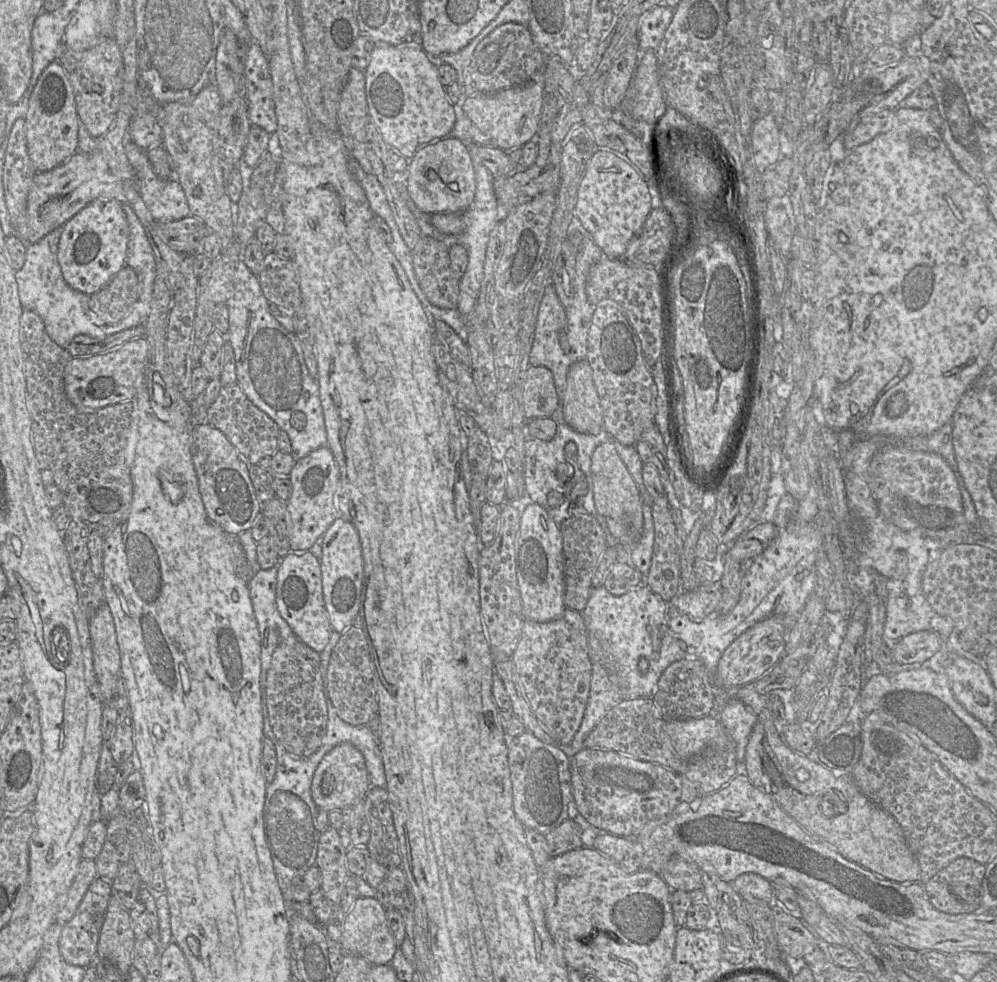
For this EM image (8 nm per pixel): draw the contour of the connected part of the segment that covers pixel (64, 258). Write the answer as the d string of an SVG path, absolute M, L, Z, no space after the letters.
M100 198L81 209L63 225L58 245L58 262L67 284L86 295L95 294L105 287L126 266L129 234L122 202Z

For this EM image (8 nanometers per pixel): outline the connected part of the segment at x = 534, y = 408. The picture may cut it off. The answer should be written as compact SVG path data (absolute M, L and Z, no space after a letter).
M531 366L523 387L524 414L527 420L550 418L559 405L552 372L544 366Z

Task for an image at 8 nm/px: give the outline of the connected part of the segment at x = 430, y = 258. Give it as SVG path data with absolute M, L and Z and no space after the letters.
M422 237L412 251L415 274L427 299L440 308L457 308L460 280L451 269L449 248L441 241Z

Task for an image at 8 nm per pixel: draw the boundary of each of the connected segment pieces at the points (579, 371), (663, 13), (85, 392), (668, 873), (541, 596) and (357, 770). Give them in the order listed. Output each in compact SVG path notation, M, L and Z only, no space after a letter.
M587 359L570 366L562 409L565 422L578 433L599 434L605 430L599 395Z
M665 3L646 11L640 18L637 33L637 43L641 51L659 49L667 28L674 17L675 8Z
M138 337L115 350L88 357L72 357L64 369L65 392L68 399L82 412L94 412L105 406L133 399L136 393L136 379L139 375L145 374L148 350L147 340L144 337Z
M671 858L664 864L660 874L672 890L691 892L703 889L702 872L683 858Z
M528 503L520 519L516 541L516 573L525 620L549 622L562 616L564 604L564 554L559 526L539 504Z
M349 743L331 749L318 764L311 783L311 797L318 809L341 811L363 801L371 785L362 753Z

